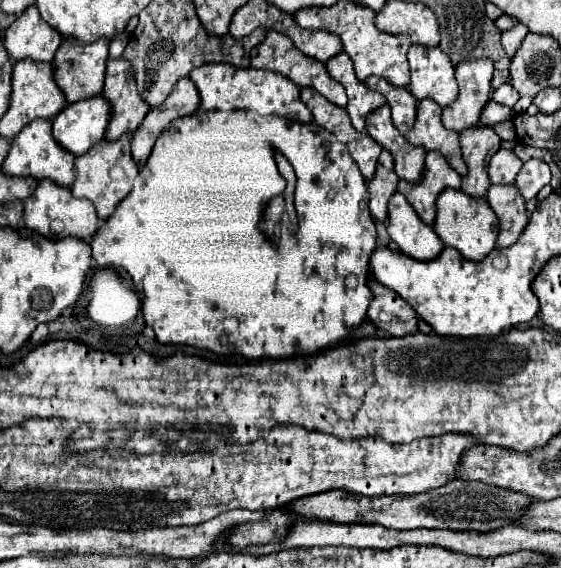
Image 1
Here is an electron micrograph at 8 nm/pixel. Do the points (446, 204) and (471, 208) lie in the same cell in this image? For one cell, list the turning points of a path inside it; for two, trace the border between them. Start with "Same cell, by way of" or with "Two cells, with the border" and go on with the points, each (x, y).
Same cell, by way of (458, 204)

